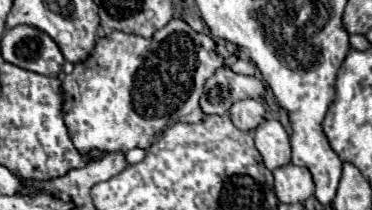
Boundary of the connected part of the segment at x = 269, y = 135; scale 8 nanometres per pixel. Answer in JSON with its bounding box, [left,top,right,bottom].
[254,119,290,171]

